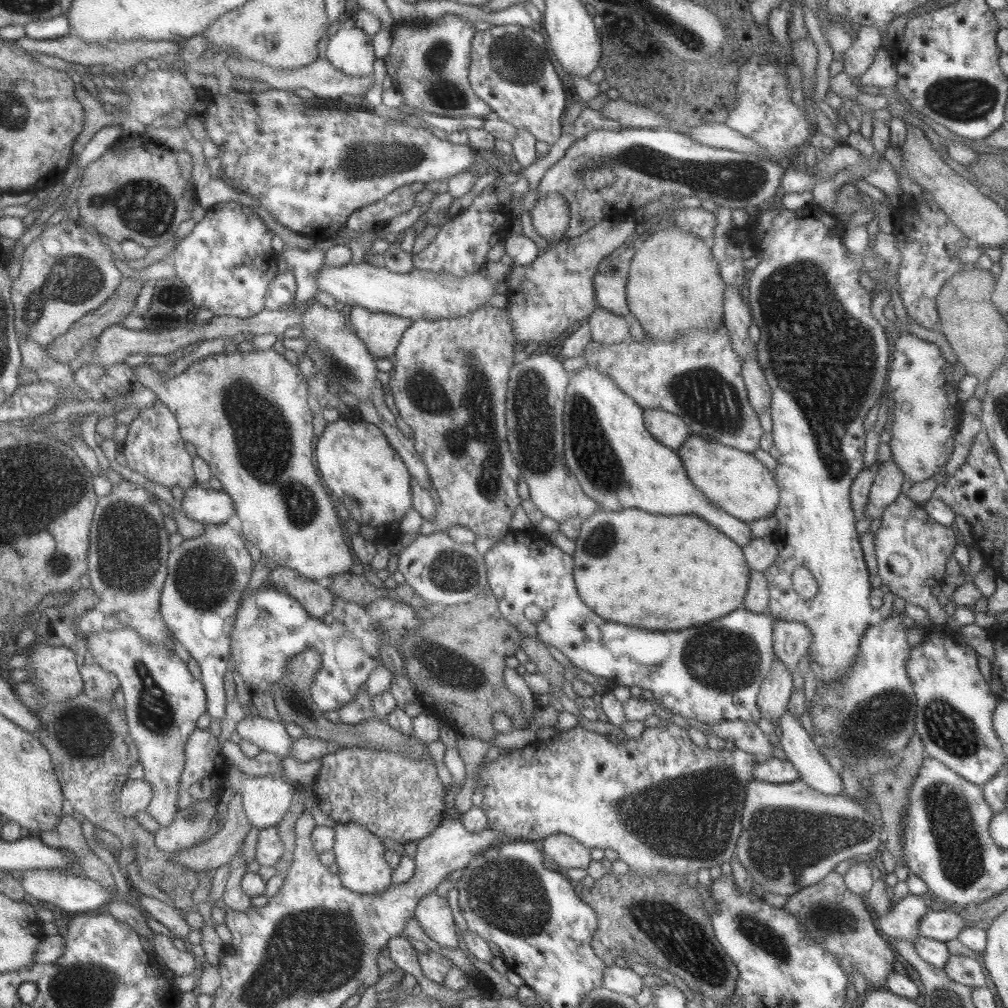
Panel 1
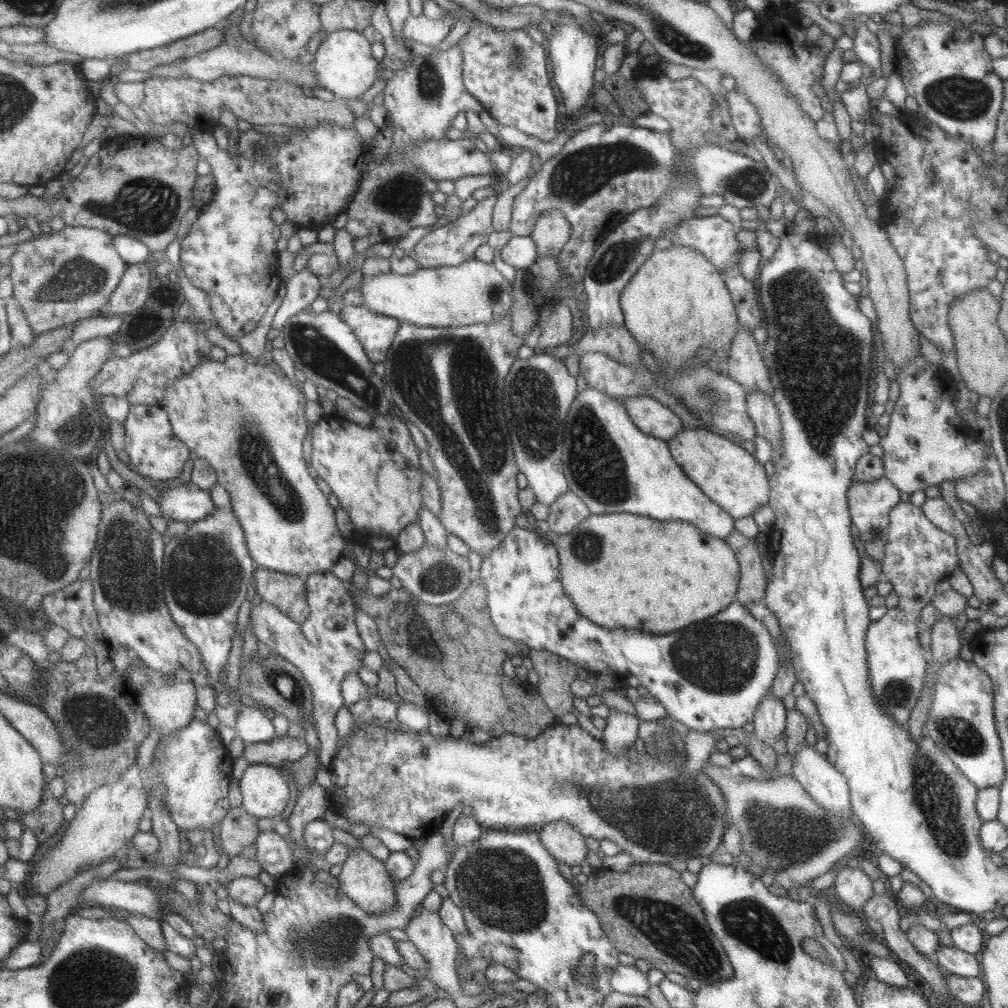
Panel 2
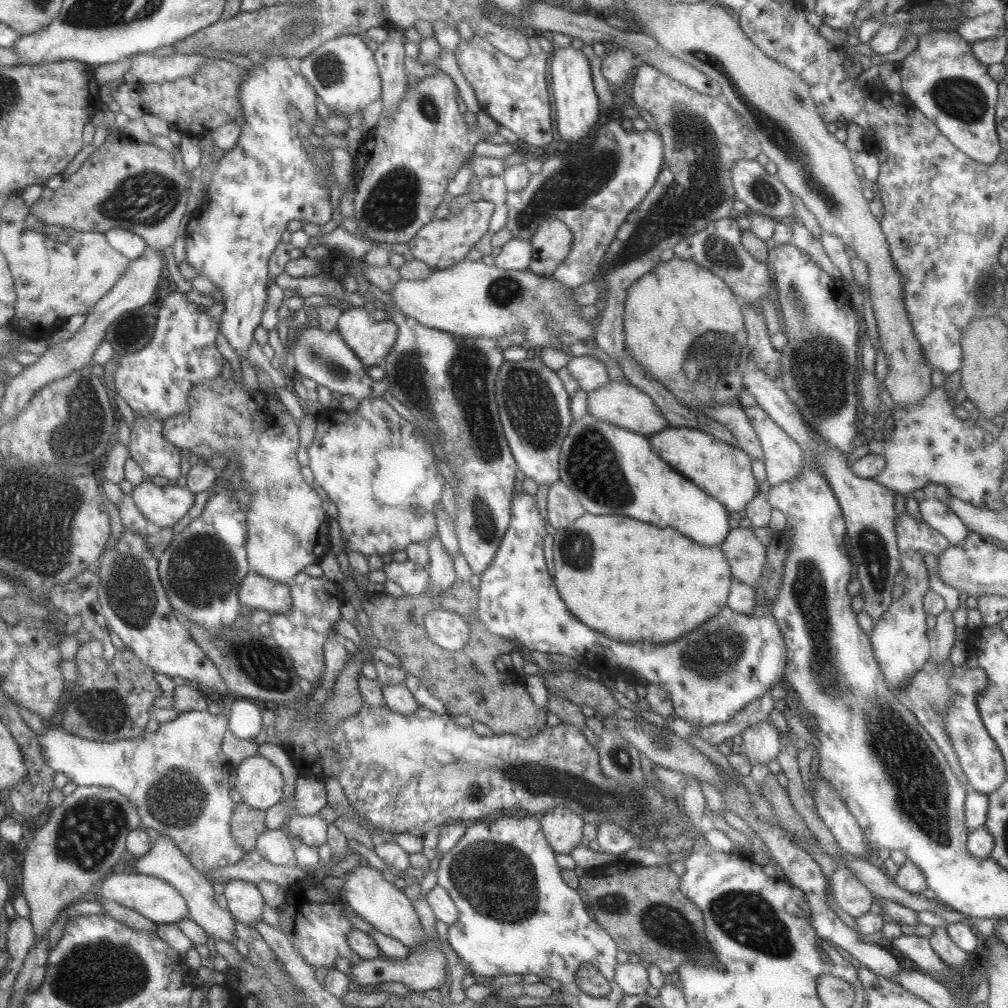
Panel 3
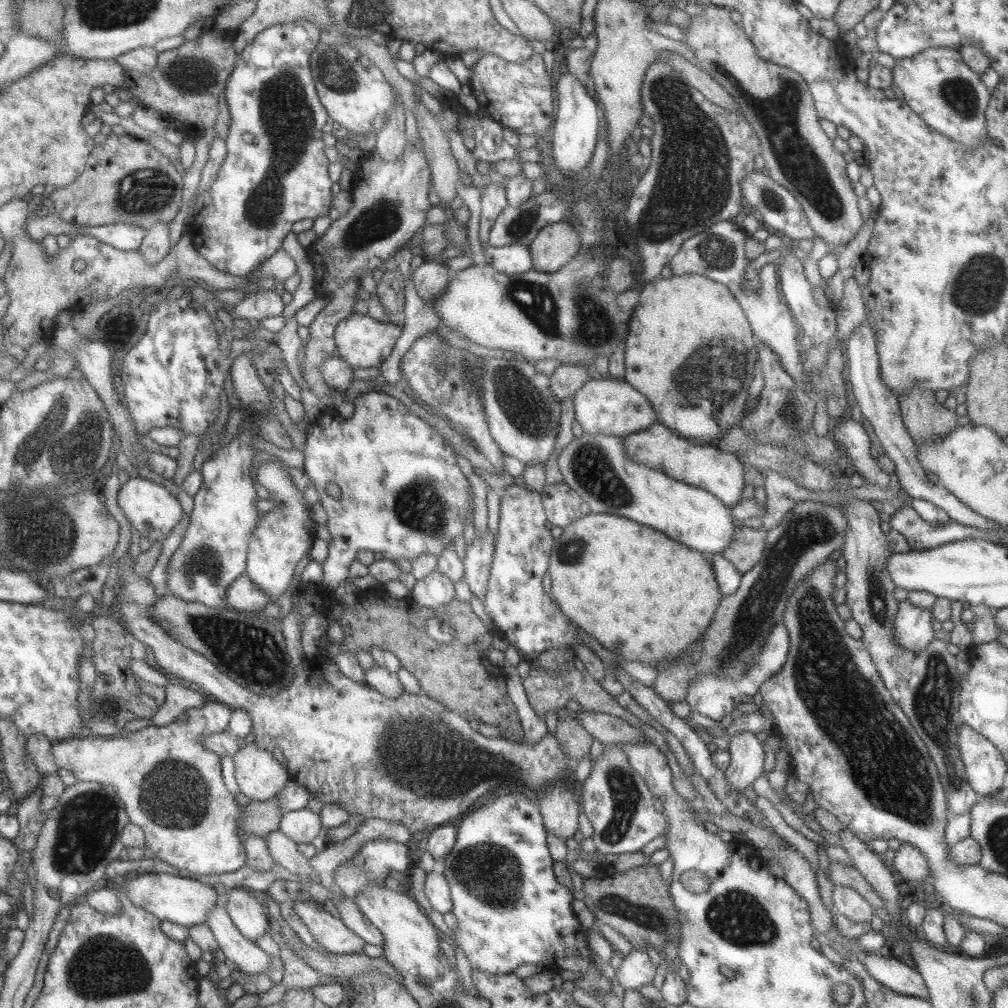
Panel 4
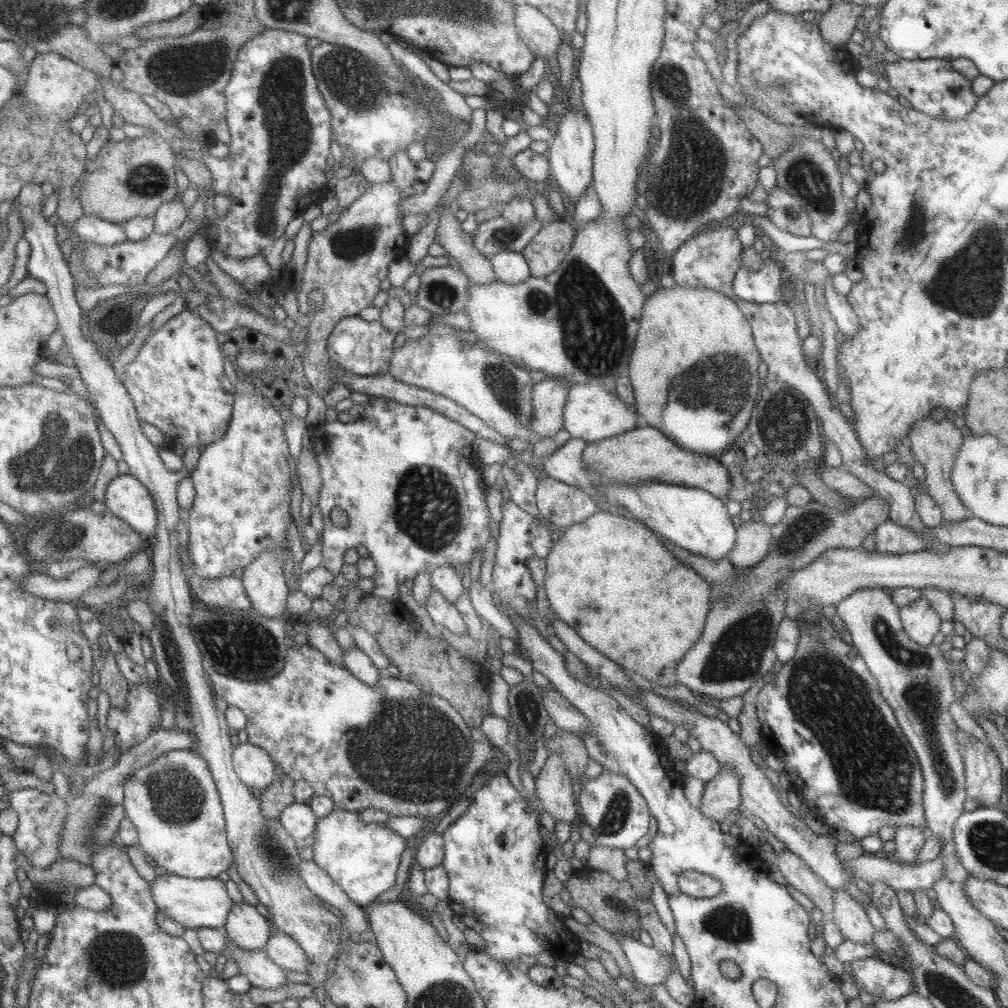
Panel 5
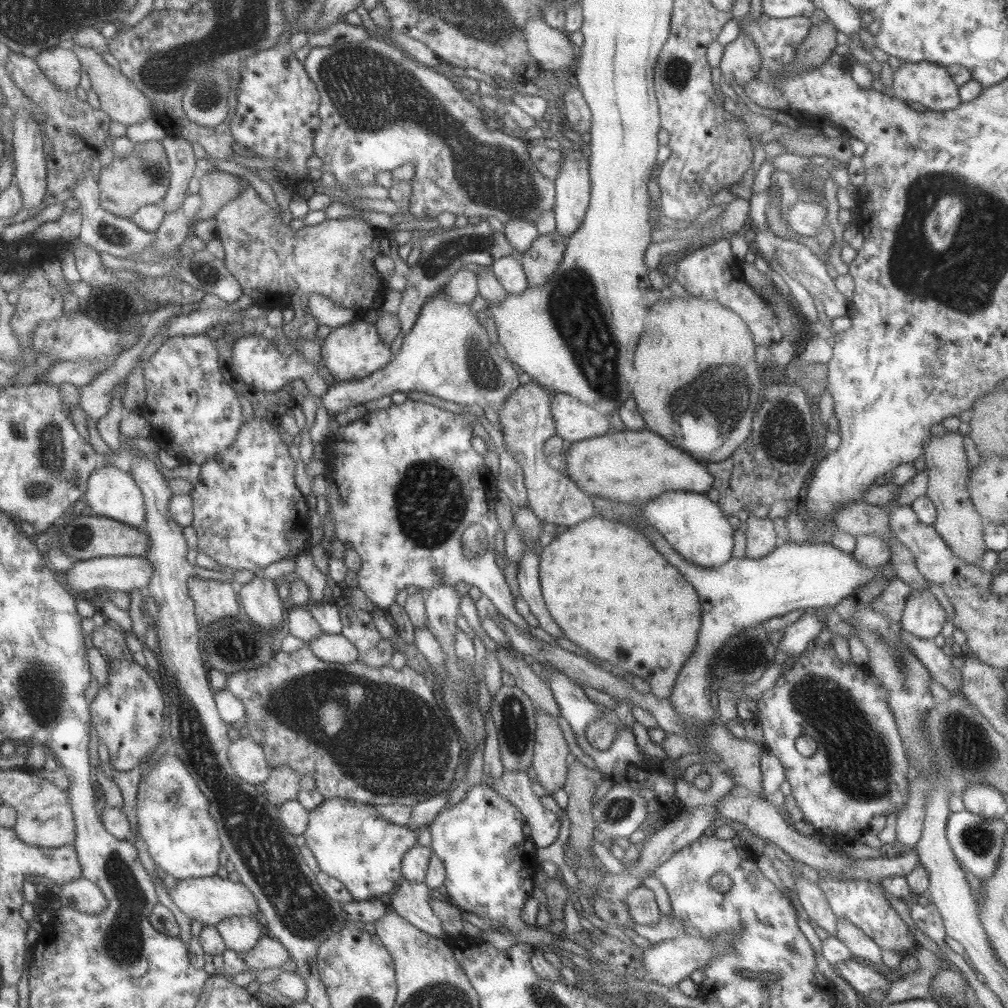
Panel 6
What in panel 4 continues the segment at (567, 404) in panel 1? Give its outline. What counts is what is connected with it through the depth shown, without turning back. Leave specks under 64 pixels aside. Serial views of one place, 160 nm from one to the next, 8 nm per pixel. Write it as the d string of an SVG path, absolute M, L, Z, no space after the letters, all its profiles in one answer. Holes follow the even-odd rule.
M584 432L561 449L557 464L563 482L587 503L591 513L628 518L705 554L721 553L731 542L736 522L730 507L706 490L633 462L622 450L622 437Z

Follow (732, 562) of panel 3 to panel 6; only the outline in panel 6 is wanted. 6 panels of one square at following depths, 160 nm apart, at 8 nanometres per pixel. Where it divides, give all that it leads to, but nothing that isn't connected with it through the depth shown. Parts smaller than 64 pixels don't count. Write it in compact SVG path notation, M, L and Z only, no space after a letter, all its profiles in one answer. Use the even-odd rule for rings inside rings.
M748 516L745 536L747 558L761 558L778 545L772 520L768 517L762 519Z

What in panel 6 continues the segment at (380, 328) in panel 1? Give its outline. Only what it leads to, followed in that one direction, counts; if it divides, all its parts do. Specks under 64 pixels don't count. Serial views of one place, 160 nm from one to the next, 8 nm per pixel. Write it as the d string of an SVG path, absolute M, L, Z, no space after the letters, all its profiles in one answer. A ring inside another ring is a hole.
M362 319L331 329L320 346L322 365L337 382L365 378L382 369L391 357L389 346L385 346L376 334L376 326Z

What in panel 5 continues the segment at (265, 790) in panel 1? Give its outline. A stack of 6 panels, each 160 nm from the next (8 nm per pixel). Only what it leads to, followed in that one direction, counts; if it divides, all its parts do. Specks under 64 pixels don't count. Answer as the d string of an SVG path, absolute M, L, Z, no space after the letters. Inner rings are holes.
M247 741L233 748L231 762L235 774L250 789L263 790L275 776L267 752Z

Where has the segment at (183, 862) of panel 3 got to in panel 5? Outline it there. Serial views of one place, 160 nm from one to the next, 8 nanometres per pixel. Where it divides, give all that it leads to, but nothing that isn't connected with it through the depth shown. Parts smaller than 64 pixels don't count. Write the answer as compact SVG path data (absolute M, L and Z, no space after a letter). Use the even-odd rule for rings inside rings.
M228 938L226 948L232 952L233 960L238 966L238 973L244 974L250 982L251 987L271 990L286 983L286 971L277 966L265 953L264 949L243 950Z

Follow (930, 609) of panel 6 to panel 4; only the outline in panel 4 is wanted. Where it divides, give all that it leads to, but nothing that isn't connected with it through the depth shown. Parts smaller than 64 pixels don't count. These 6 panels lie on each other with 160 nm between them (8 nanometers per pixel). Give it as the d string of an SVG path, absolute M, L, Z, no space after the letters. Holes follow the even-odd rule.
M907 600L898 602L893 619L893 638L895 642L911 652L921 652L928 648L933 639L930 610L923 610Z

